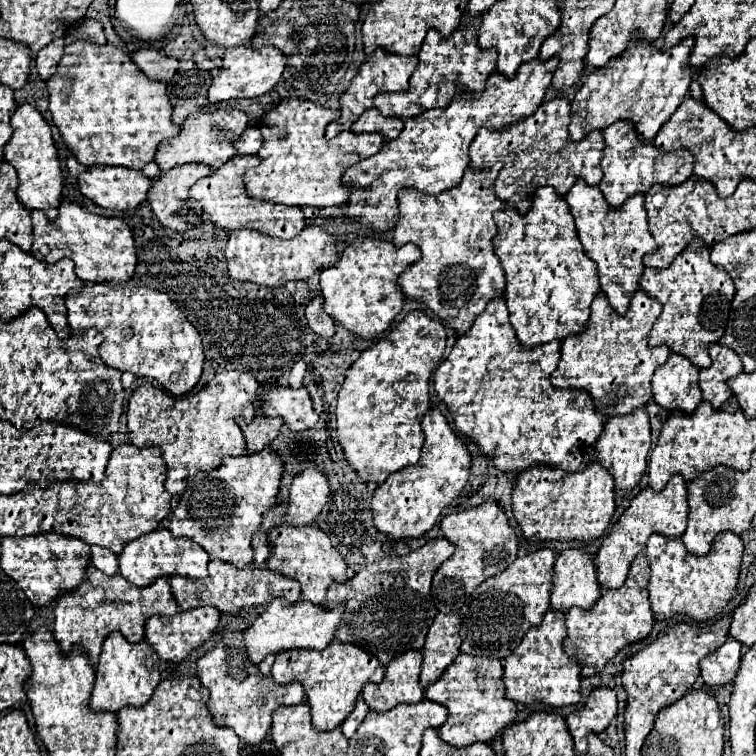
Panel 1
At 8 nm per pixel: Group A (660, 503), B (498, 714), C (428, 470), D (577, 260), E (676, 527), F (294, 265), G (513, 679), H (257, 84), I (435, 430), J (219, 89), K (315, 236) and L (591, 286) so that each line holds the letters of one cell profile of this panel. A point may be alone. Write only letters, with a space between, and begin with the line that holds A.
A E
B
C I
D L
F K
G
H J

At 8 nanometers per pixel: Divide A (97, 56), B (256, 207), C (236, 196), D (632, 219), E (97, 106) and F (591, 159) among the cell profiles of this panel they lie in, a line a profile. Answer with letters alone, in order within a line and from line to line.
A E
B C
D
F

